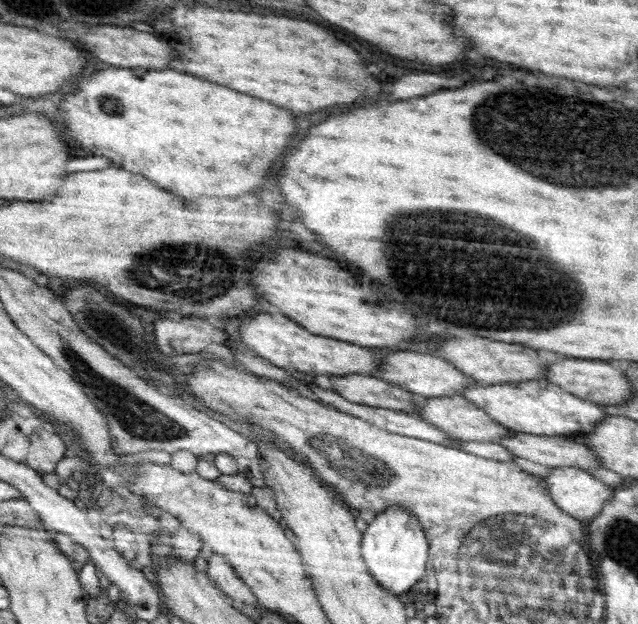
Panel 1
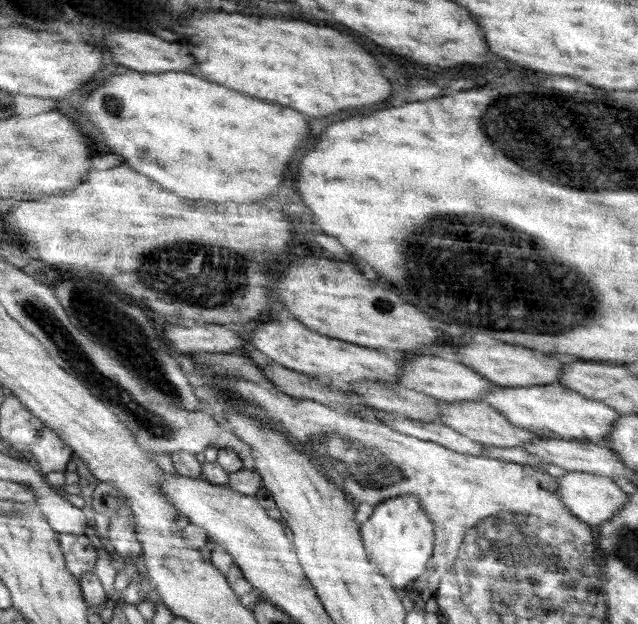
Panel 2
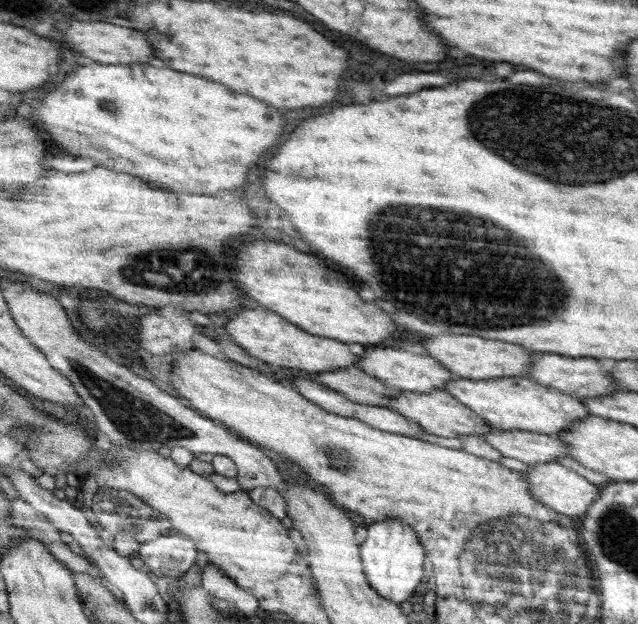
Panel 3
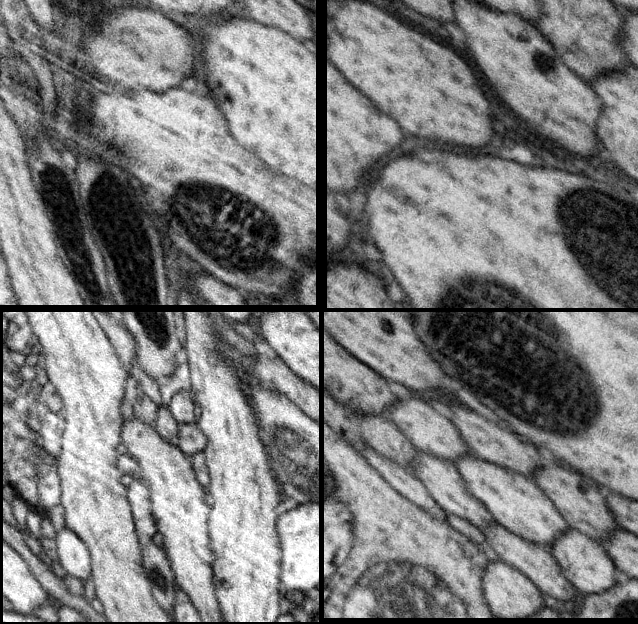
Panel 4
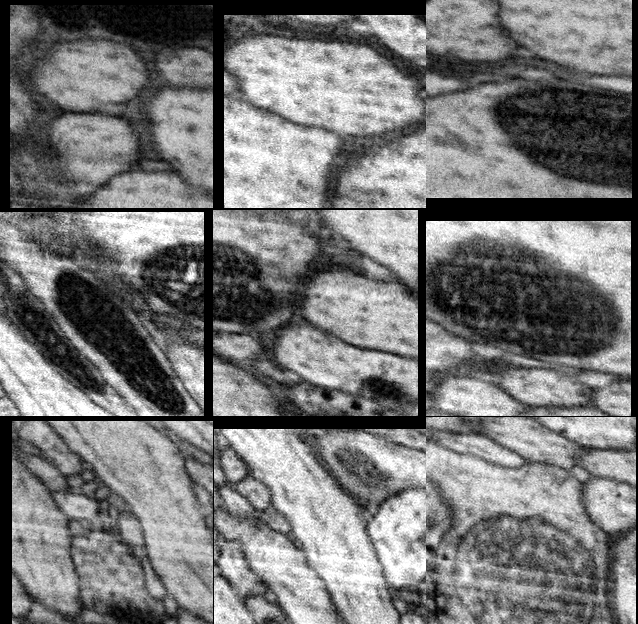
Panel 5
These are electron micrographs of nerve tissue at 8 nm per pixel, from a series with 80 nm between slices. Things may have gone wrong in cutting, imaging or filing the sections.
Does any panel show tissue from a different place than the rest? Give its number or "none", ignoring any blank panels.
none

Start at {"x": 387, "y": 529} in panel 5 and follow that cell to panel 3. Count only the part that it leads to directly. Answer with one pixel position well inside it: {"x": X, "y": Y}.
{"x": 393, "y": 555}

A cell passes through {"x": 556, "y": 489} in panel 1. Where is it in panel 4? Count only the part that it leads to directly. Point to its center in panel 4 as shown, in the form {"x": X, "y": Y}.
{"x": 511, "y": 595}

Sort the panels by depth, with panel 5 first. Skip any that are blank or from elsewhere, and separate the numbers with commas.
5, 4, 2, 1, 3

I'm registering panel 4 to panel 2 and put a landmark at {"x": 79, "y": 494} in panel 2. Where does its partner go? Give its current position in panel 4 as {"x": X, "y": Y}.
{"x": 29, "y": 381}

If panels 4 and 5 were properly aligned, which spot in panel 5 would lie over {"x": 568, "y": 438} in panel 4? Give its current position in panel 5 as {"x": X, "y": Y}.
{"x": 589, "y": 349}

